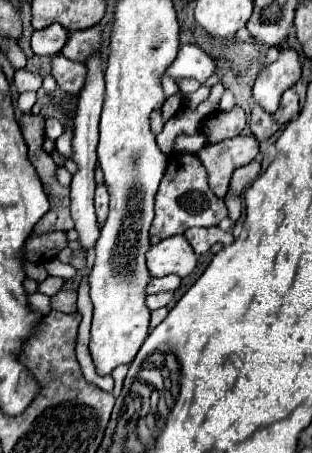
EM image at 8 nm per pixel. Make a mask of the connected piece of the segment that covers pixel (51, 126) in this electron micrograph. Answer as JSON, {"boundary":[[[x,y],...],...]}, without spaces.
{"boundary":[[[47,118],[45,120],[45,136],[51,140],[57,140],[63,134],[63,124],[57,118]]]}

